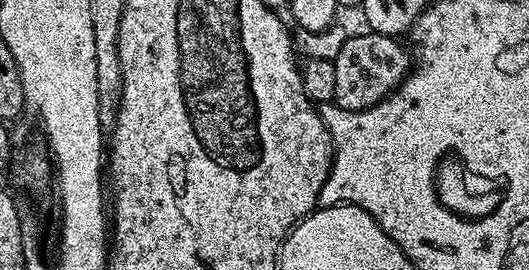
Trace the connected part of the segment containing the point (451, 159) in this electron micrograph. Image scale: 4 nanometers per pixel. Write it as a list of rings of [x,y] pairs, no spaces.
[[[454,148],[440,152],[436,160],[432,160],[432,200],[436,200],[436,208],[440,212],[448,212],[448,216],[460,220],[460,224],[484,224],[484,220],[489,220],[491,216],[496,216],[500,208],[504,208],[506,194],[512,193],[512,180],[508,176],[492,176],[487,170],[478,170],[468,159],[464,158],[464,152],[459,152]]]

